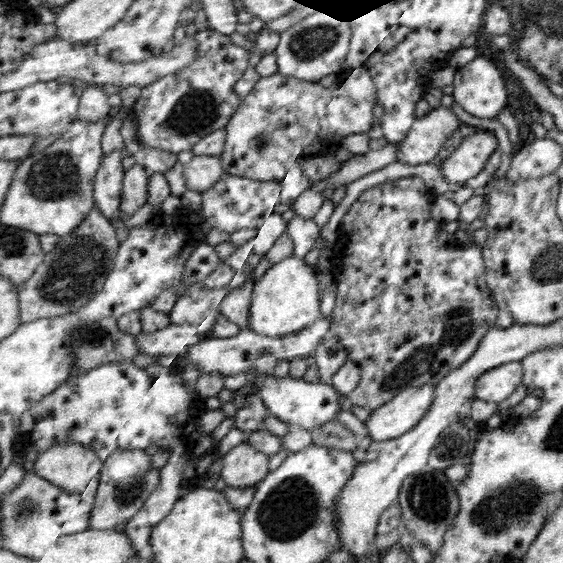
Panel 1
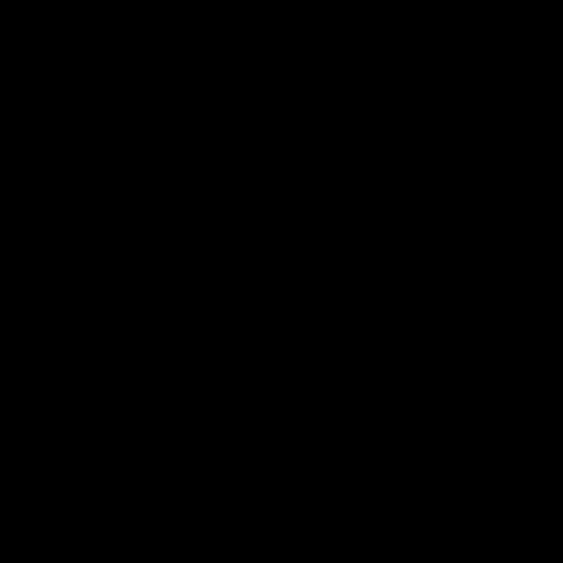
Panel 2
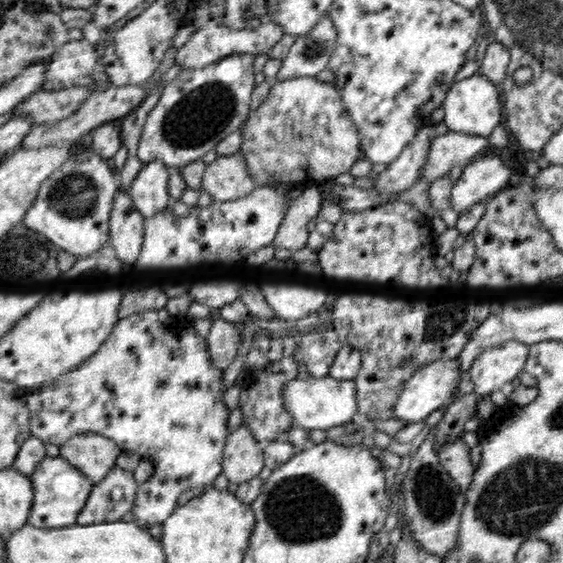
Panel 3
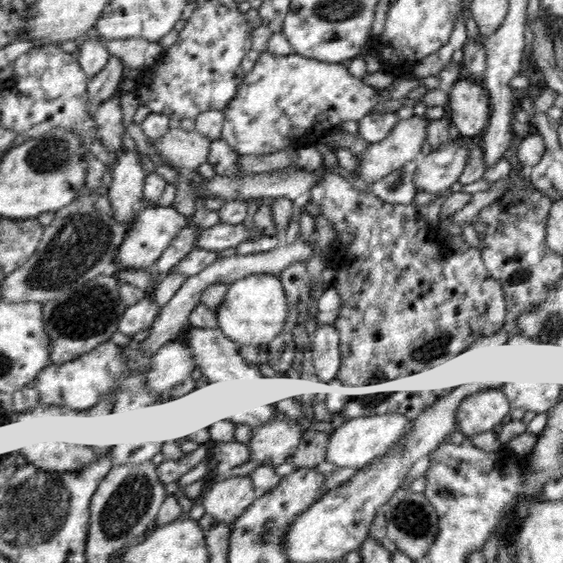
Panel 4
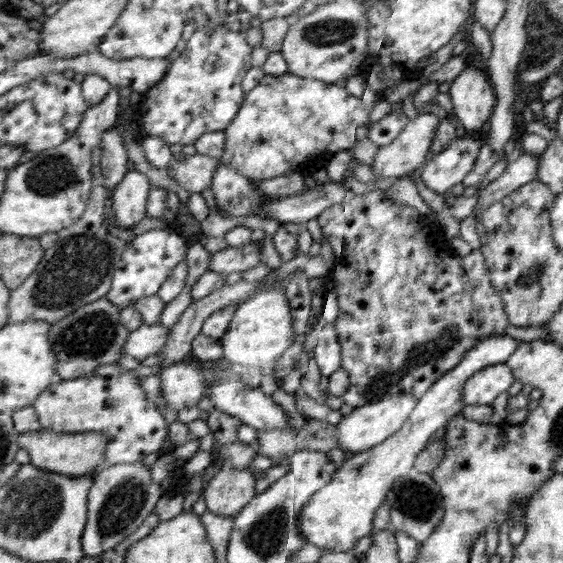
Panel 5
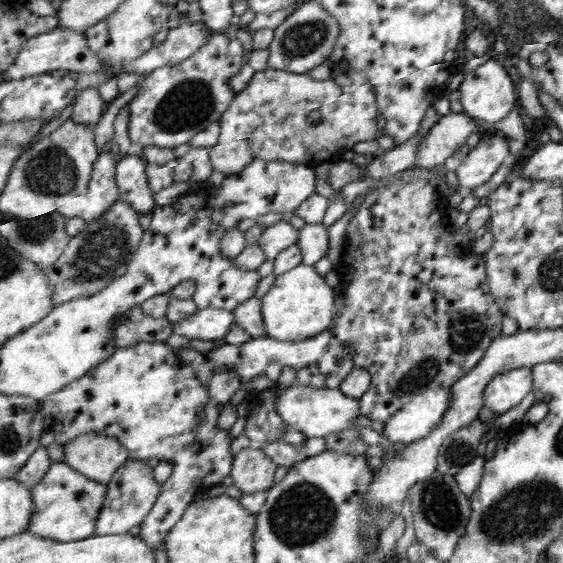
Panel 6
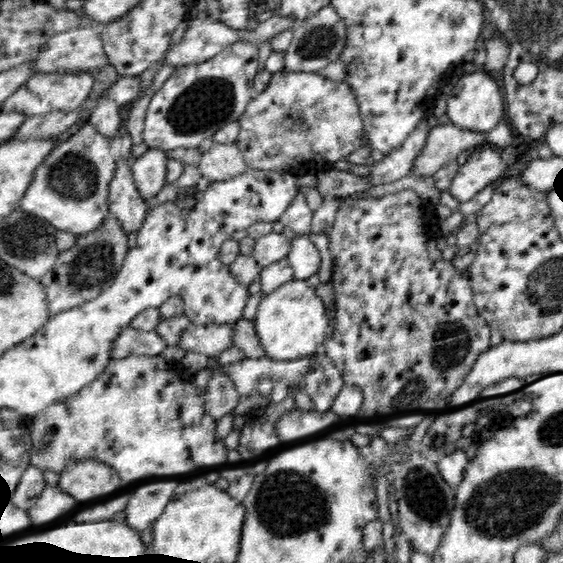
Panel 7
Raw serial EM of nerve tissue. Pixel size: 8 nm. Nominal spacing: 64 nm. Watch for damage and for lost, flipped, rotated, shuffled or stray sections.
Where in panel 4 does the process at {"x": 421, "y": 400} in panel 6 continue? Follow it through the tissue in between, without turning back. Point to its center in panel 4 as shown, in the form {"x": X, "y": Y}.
{"x": 358, "y": 442}

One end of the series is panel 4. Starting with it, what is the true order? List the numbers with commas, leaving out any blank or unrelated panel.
4, 5, 1, 6, 7, 3

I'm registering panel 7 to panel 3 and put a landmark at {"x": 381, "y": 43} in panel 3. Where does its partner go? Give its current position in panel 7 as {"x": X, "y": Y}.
{"x": 383, "y": 38}

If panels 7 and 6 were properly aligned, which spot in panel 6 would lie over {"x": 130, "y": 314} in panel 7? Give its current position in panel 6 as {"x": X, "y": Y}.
{"x": 142, "y": 300}

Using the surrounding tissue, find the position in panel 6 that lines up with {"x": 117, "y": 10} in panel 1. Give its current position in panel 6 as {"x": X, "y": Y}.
{"x": 110, "y": 3}

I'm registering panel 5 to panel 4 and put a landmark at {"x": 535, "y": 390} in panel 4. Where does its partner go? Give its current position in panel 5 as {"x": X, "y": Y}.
{"x": 535, "y": 361}

